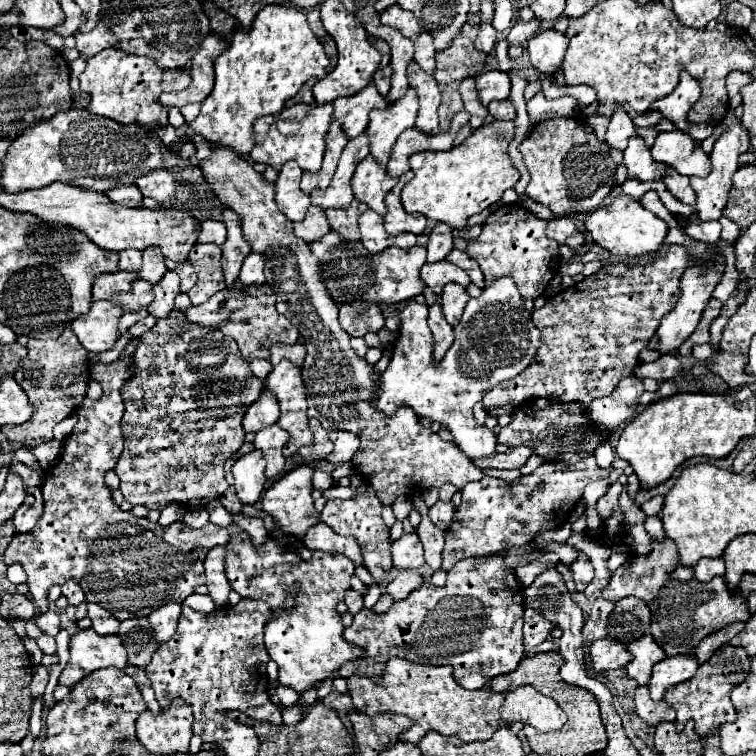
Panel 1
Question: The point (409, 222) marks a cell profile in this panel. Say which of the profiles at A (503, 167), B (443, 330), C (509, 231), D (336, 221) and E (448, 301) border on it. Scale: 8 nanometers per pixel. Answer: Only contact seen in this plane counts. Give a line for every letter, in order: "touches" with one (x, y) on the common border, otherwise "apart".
A: touches (401, 201)
B: apart
C: apart
D: apart
E: apart

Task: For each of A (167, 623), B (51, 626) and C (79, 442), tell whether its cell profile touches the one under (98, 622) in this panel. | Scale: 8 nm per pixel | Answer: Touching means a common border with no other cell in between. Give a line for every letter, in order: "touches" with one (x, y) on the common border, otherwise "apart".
A: apart
B: apart
C: touches (115, 617)

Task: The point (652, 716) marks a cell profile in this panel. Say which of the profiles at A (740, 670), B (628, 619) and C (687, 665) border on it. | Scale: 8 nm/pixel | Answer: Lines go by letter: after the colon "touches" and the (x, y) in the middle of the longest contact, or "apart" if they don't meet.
A: touches (671, 706)
B: apart
C: touches (650, 696)

